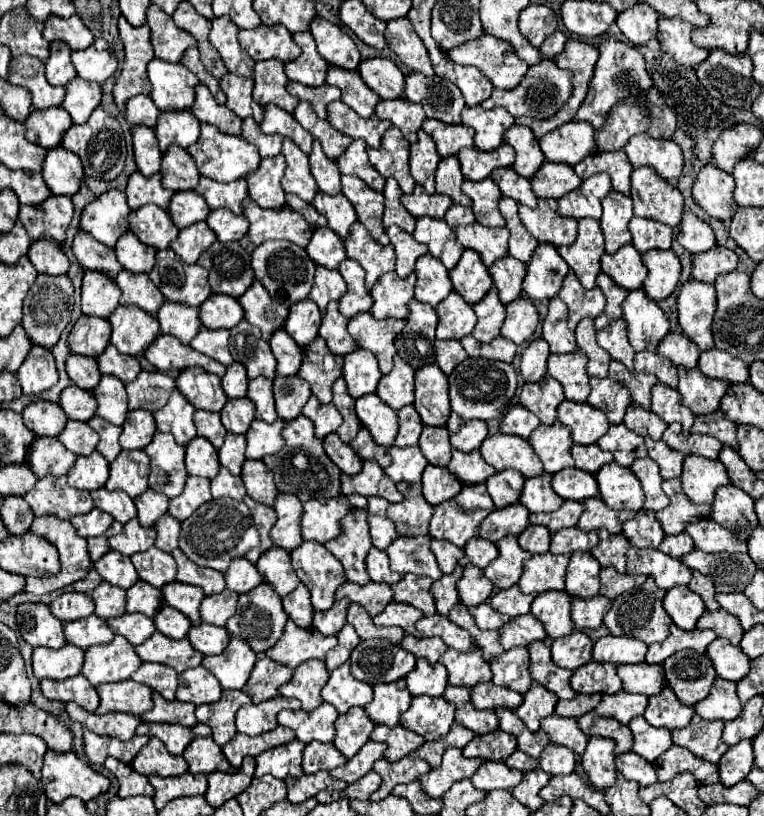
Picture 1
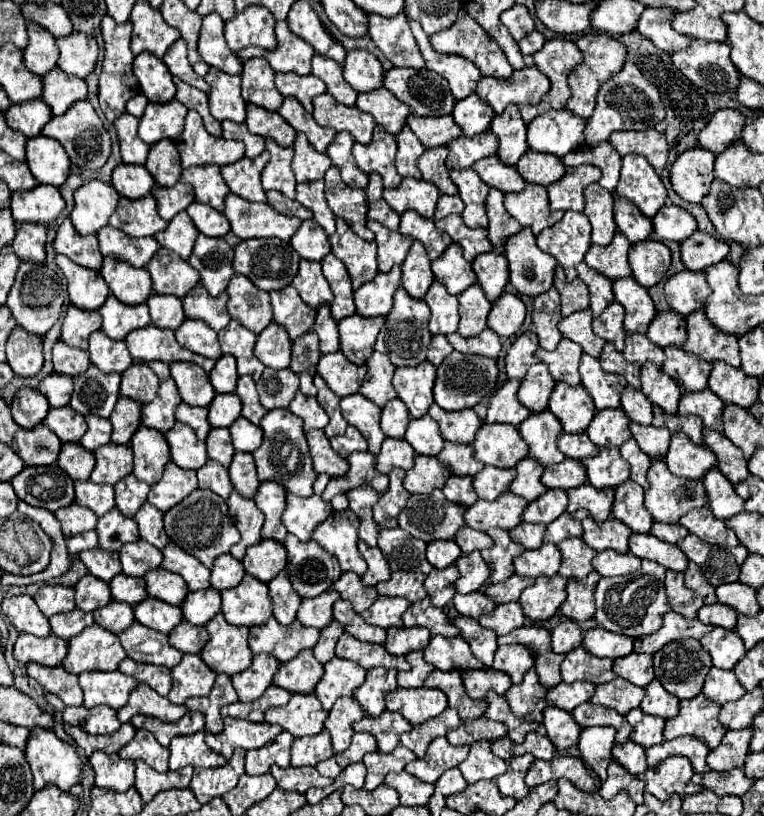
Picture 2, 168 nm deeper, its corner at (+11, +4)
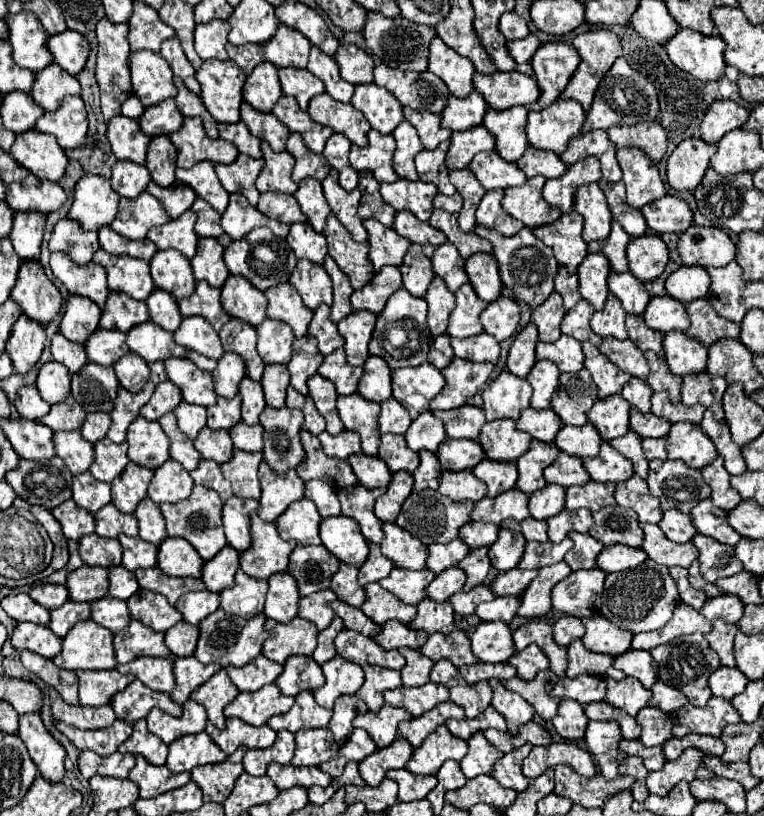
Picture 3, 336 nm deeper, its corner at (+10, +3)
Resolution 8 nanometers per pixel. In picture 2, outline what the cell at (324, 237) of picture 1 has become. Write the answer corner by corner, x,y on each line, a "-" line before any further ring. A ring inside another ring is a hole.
305,220
301,228
293,234
291,246
297,250
297,254
305,260
323,260
331,252
329,238
321,226
317,226
315,220

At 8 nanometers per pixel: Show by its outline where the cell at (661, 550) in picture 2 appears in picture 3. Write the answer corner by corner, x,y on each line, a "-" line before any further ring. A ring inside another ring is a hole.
642,523
642,529
644,529
642,549
656,563
662,563
666,567
674,567
674,565
690,567
690,563
698,557
698,549
692,541
684,545
672,543
670,539
666,539
666,535
658,525
650,525
650,523

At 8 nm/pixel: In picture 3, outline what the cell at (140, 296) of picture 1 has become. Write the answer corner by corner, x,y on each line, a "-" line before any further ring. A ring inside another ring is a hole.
102,249
94,253
94,261
106,267
110,291
126,293
136,301
146,301
152,293
154,281
150,277
150,265
146,261
128,255
110,255

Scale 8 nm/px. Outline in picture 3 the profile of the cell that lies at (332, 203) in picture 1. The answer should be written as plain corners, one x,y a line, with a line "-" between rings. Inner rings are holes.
302,179
298,183
298,191
294,193
302,213
308,217
308,223
314,231
322,233
326,227
326,217
330,215
330,205
324,199
322,183
318,179

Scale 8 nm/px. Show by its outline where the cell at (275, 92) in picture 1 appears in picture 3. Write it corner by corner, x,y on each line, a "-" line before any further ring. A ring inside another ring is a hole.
260,63
258,67
254,67
244,83
244,101
260,113
270,113
280,95
282,91
278,81
278,69
272,63

